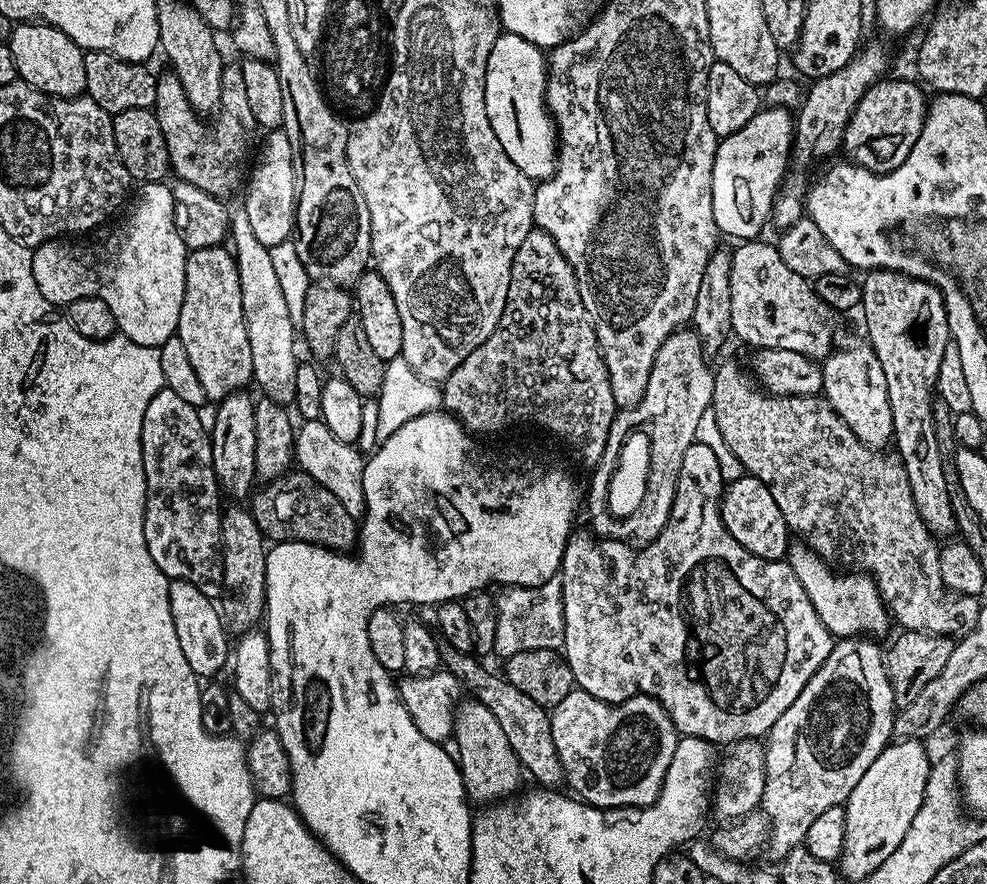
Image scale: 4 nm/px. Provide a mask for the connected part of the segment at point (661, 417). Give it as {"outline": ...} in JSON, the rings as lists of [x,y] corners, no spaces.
{"outline":[[[677,330],[670,338],[666,338],[666,342],[662,342],[648,375],[648,385],[642,399],[634,407],[621,409],[617,413],[608,436],[608,446],[618,450],[630,440],[632,432],[638,431],[647,435],[646,490],[642,502],[632,514],[623,519],[607,518],[610,474],[607,469],[602,469],[602,466],[595,467],[588,486],[586,504],[589,516],[596,520],[590,528],[597,537],[623,540],[636,538],[637,543],[645,544],[655,540],[665,528],[673,508],[682,458],[689,446],[695,443],[702,414],[709,412],[712,406],[714,372],[711,367],[708,369],[708,364],[710,362],[704,355],[704,348],[691,330]]]}

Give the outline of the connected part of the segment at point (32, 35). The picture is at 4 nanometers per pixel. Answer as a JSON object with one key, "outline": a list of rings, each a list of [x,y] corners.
{"outline":[[[20,22],[13,27],[6,43],[16,63],[17,77],[27,87],[53,98],[80,98],[85,95],[85,49],[78,47],[61,28],[43,22]]]}

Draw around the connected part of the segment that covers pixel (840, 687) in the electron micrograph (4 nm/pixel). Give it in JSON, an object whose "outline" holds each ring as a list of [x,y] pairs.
{"outline":[[[840,638],[835,641],[822,666],[806,682],[802,694],[774,722],[764,744],[766,758],[766,782],[762,790],[760,808],[770,821],[770,835],[766,845],[776,858],[782,858],[790,850],[801,847],[806,830],[818,819],[818,814],[830,810],[830,806],[848,803],[854,786],[870,766],[874,758],[882,754],[894,736],[896,726],[896,692],[890,686],[885,653],[872,638]]]}

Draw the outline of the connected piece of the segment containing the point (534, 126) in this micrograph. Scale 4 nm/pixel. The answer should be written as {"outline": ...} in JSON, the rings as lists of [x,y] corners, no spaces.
{"outline":[[[501,31],[498,43],[490,50],[484,75],[484,101],[490,126],[496,131],[498,142],[502,150],[506,150],[510,162],[514,162],[514,166],[518,166],[518,170],[525,172],[533,182],[547,181],[555,173],[558,155],[558,133],[544,101],[546,64],[545,61],[544,64],[540,61],[540,56],[542,56],[541,49],[536,45],[526,42],[520,36],[515,36],[513,32]]]}

